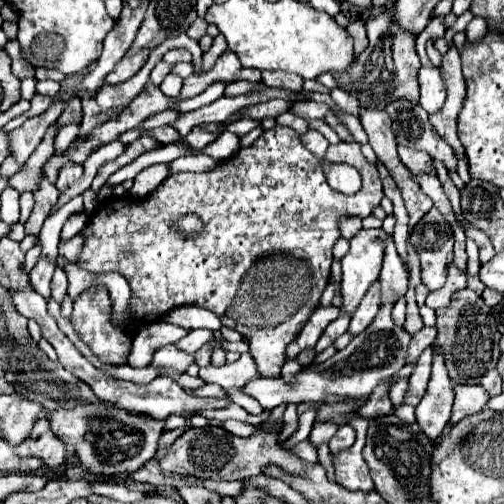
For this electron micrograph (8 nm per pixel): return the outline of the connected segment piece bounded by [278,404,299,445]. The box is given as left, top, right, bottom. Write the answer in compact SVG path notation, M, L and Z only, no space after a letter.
M288 404L283 415L285 427L278 436L278 443L281 445L283 441L286 441L295 433L298 427L299 416L297 414L297 404Z

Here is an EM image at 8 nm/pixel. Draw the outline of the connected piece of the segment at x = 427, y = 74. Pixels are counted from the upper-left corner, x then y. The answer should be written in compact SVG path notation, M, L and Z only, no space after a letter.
M421 67L418 72L418 82L420 88L419 104L427 113L435 113L443 107L447 99L447 87L445 81L439 73L437 67Z

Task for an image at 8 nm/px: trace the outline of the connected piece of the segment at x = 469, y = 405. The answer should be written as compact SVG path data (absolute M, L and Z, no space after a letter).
M455 385L455 403L451 423L459 423L467 415L475 415L485 409L489 401L489 393L481 385Z

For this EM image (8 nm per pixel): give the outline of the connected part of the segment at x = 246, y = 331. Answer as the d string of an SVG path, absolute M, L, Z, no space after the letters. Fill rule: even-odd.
M275 125L273 129L269 131L263 131L263 135L249 147L241 147L231 159L219 163L215 169L211 171L203 171L203 173L179 173L179 175L171 175L167 177L155 191L155 195L151 197L145 197L143 201L125 201L127 197L109 197L105 201L99 203L97 207L97 213L93 215L93 219L87 223L87 227L83 229L83 235L87 235L87 241L85 241L85 247L83 251L79 253L79 263L81 263L81 269L87 269L91 273L109 273L109 271L117 271L121 273L129 285L131 285L131 313L133 317L141 319L141 321L157 321L161 319L163 315L167 315L173 307L181 307L181 305L197 305L197 307L205 307L209 311L213 311L221 321L223 325L239 331L247 341L249 341L249 353L253 355L255 359L255 365L257 365L257 373L259 377L267 377L267 379L277 379L281 377L281 367L285 363L285 351L287 351L287 345L291 341L295 341L295 337L301 333L303 325L307 323L307 319L313 315L313 311L319 307L319 299L321 299L321 293L323 289L327 287L329 283L329 275L331 275L331 263L333 263L333 245L337 243L337 239L341 237L341 231L339 231L339 221L343 217L369 217L373 213L373 209L381 203L383 199L383 185L381 185L381 179L379 179L379 171L375 165L371 165L361 149L359 149L359 143L351 141L351 143L339 143L339 145L329 145L329 151L325 153L325 159L321 163L321 159L317 159L311 151L305 149L305 145L301 143L301 137L295 129L291 127L283 127L283 125ZM325 163L349 163L353 165L361 177L363 177L363 187L359 193L355 195L343 195L335 189L329 187L327 179L325 179L325 171L323 171L323 165ZM185 213L197 213L203 221L203 231L195 237L181 237L179 233L175 233L173 229L173 219L179 217L179 215L185 215ZM261 257L277 257L277 261L285 261L285 265L289 265L289 261L305 261L305 265L309 265L309 269L285 269L285 277L269 277L269 273L257 273L257 277L253 277L253 265L257 265L257 261L261 261ZM291 303L305 303L297 313L291 315Z

